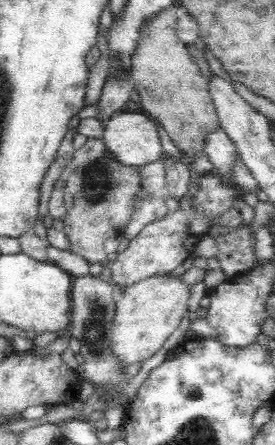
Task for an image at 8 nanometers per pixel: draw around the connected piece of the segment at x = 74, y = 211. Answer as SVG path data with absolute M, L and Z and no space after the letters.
M102 137L88 138L82 147L73 152L65 169L64 186L73 197L73 204L63 222L63 231L71 243L73 254L83 256L90 265L107 265L108 254L103 248L105 240L123 235L138 198L144 195L140 170L140 166L121 164L114 158Z

